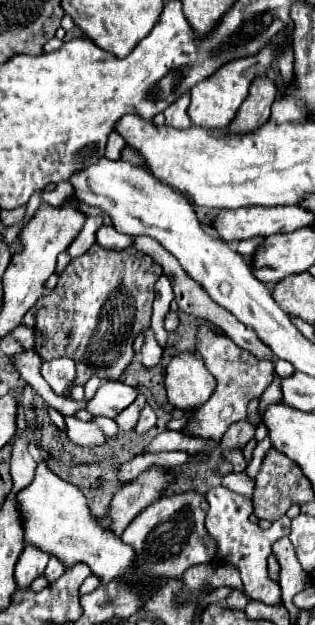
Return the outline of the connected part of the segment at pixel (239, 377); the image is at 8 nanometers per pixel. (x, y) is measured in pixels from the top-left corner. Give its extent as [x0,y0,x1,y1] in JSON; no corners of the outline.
[185,328,275,454]

